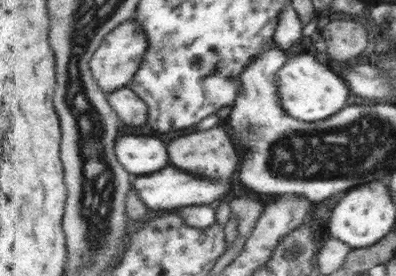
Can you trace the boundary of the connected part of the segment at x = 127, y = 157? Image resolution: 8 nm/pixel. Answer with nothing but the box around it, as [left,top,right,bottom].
[116,137,170,177]

